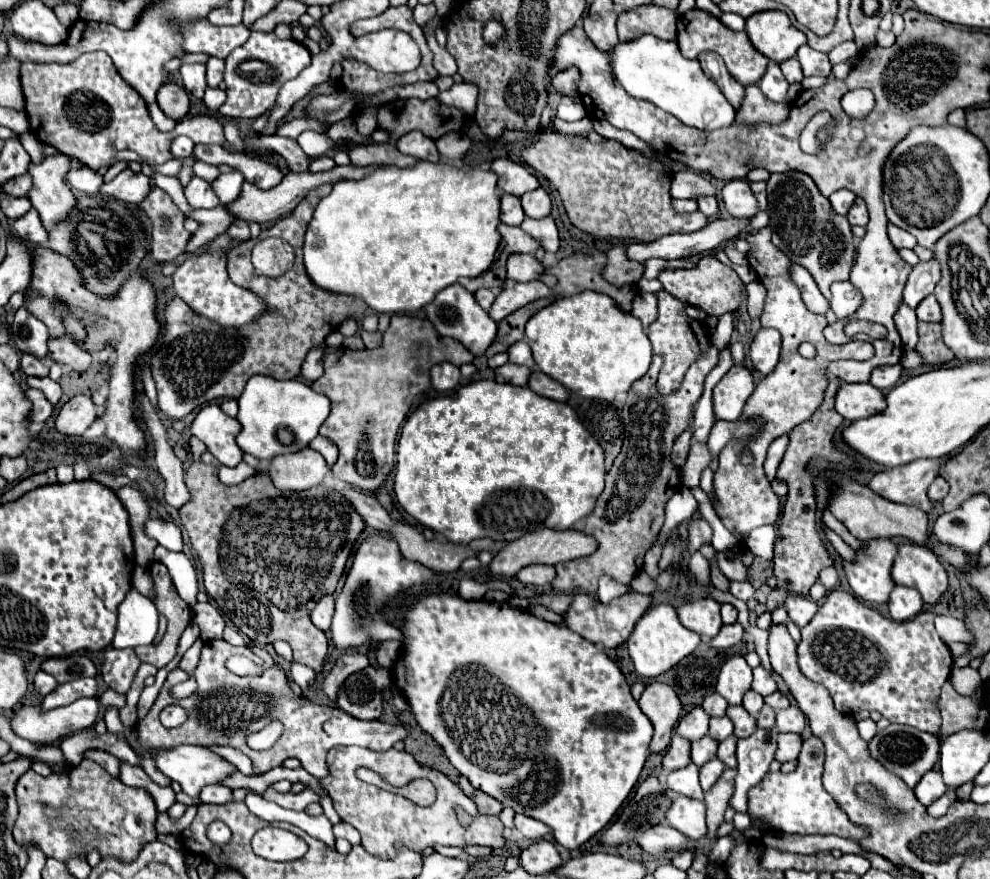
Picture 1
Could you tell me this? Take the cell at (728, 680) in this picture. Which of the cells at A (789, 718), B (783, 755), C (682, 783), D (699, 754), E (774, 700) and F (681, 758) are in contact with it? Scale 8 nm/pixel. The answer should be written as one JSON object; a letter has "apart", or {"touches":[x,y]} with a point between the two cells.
{"A":"apart","B":"apart","C":"apart","D":"apart","E":"apart","F":"apart"}

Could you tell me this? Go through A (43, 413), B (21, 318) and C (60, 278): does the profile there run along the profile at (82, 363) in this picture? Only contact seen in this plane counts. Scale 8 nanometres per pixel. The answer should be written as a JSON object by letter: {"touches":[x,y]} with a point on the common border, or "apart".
{"A":"apart","B":{"touches":[47,346]},"C":{"touches":[84,350]}}

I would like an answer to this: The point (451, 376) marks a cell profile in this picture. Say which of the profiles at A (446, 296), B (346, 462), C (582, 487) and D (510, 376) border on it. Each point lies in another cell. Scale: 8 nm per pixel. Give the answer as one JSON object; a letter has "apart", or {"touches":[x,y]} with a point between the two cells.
{"A":"apart","B":{"touches":[438,363]},"C":{"touches":[450,391]},"D":"apart"}

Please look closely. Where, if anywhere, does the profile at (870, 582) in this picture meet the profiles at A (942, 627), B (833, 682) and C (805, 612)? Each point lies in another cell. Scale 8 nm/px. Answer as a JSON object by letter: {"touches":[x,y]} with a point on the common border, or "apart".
{"A":"apart","B":{"touches":[863,601]},"C":"apart"}

